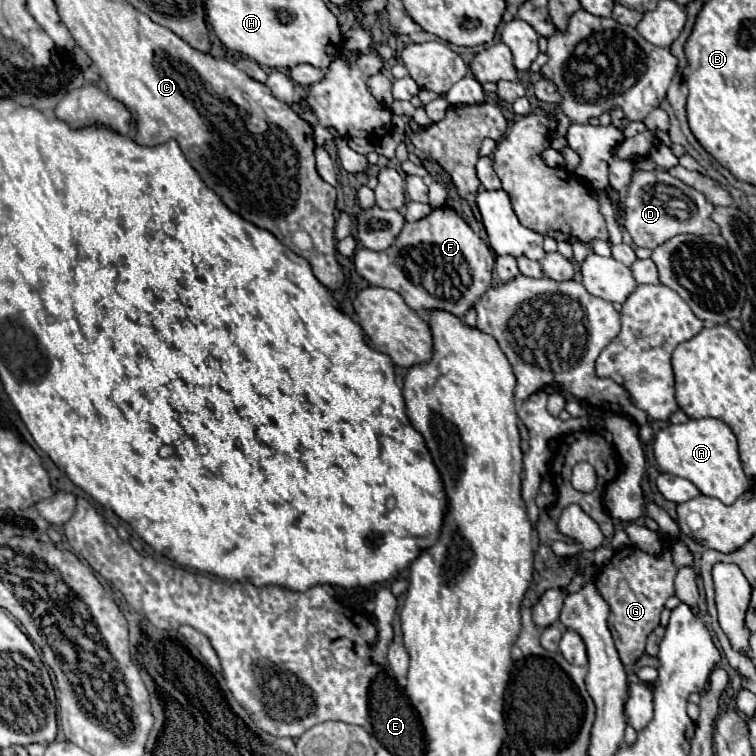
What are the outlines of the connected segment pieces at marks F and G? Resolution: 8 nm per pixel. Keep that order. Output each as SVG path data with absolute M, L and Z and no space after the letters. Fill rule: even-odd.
M438 207L420 221L406 221L388 249L378 253L358 249L354 255L358 275L370 285L400 293L414 311L444 309L456 317L464 317L478 297L490 289L494 261L492 249L450 207Z
M666 539L662 555L648 555L638 547L616 551L610 565L602 567L596 575L596 585L610 605L608 625L624 665L632 665L644 653L648 635L660 625L660 613L670 595L674 595L674 575L694 563L690 549L680 539Z

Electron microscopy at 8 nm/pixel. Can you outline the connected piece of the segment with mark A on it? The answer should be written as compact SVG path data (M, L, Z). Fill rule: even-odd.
M690 419L680 425L666 425L654 435L654 457L664 473L692 481L702 495L716 497L732 505L752 487L738 459L738 443L732 429L720 419Z

